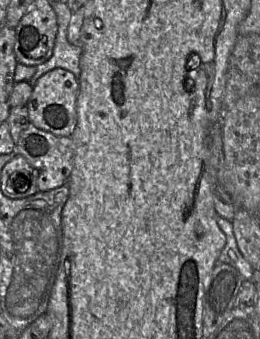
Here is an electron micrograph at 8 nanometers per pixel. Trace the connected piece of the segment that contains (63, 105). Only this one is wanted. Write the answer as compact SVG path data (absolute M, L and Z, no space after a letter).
M55 68L43 74L33 87L27 103L30 122L37 128L56 136L71 137L77 122L77 97L79 80L69 70Z

